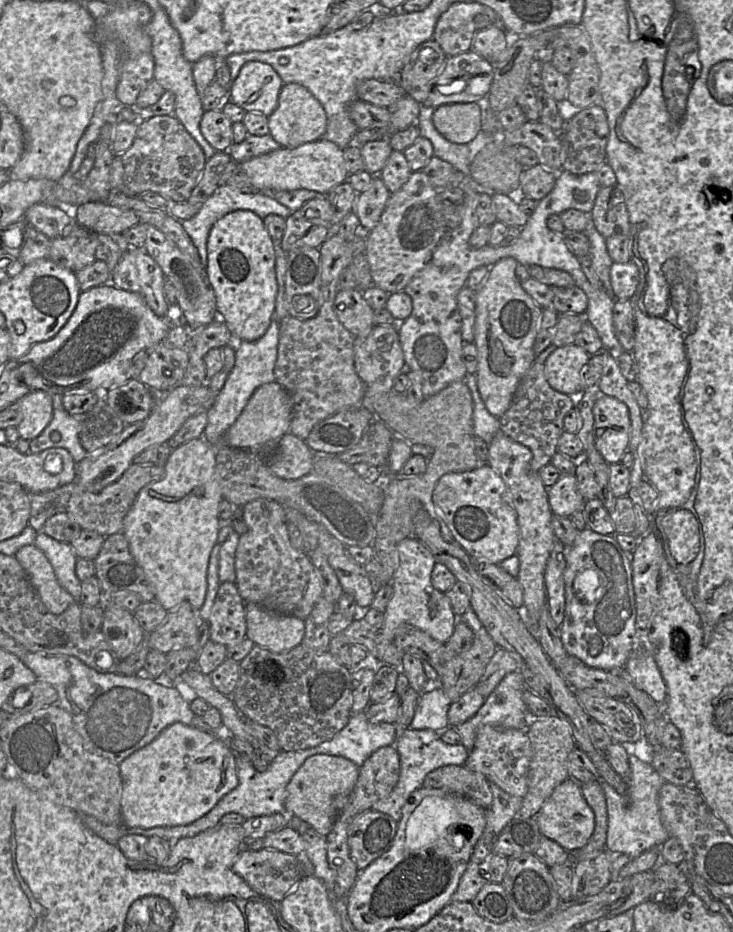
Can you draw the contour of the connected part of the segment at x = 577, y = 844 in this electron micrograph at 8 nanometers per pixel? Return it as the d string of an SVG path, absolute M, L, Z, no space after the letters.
M571 778L553 791L537 814L536 821L545 837L555 841L569 853L583 848L595 829L594 813L582 794L580 784Z

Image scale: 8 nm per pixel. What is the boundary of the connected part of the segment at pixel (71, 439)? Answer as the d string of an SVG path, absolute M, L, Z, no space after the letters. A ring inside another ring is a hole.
M53 396L51 422L40 435L29 441L29 452L39 453L54 447L65 448L75 463L79 463L88 454L79 439L84 415L69 414L63 407L62 396Z

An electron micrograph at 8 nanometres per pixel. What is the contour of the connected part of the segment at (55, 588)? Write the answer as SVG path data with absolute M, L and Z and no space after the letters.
M34 544L21 547L14 555L27 573L40 599L52 614L61 614L75 599L59 583L45 554Z

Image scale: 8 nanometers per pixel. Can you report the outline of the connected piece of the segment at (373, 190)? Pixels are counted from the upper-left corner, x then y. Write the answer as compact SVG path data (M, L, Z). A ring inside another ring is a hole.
M374 175L370 187L357 194L354 212L363 231L372 230L380 221L390 198L390 191L379 175Z

